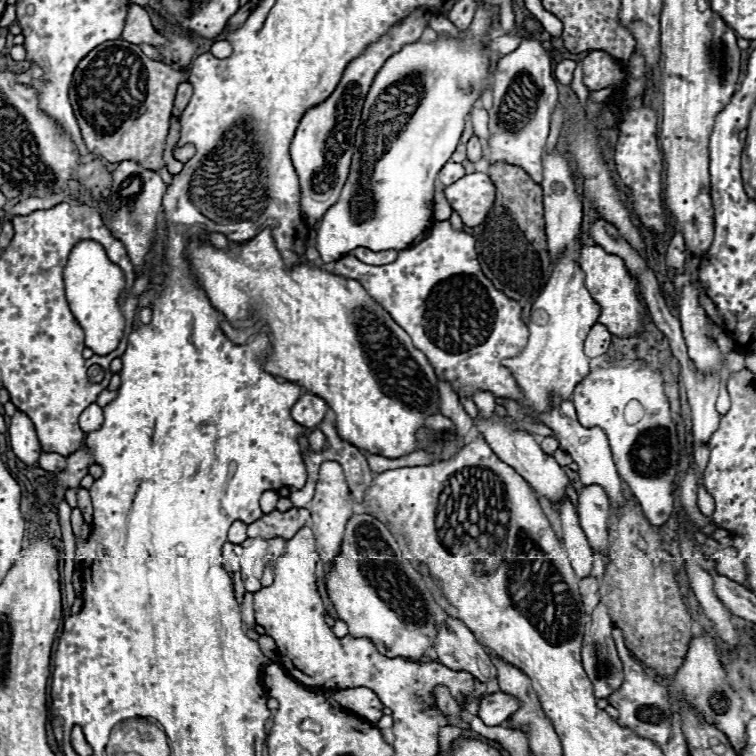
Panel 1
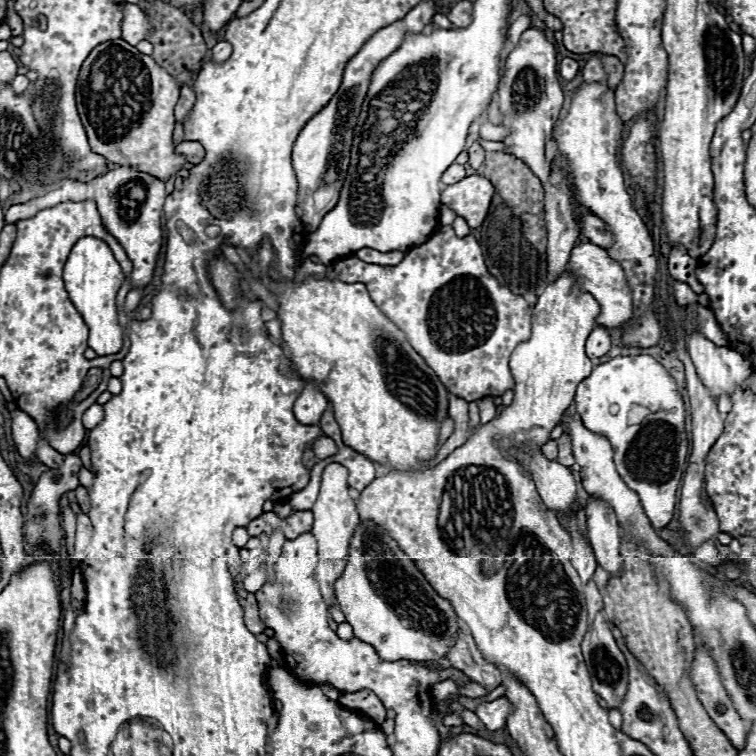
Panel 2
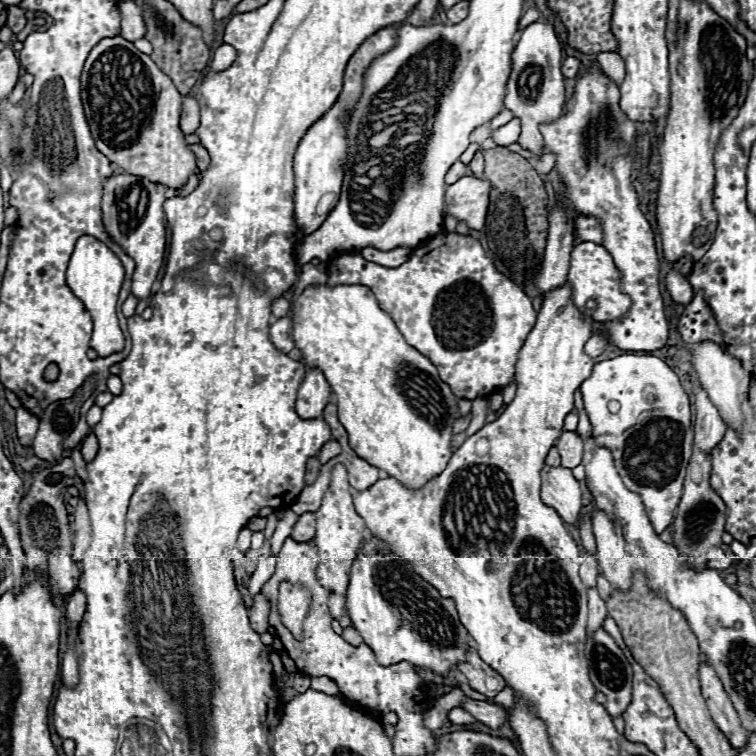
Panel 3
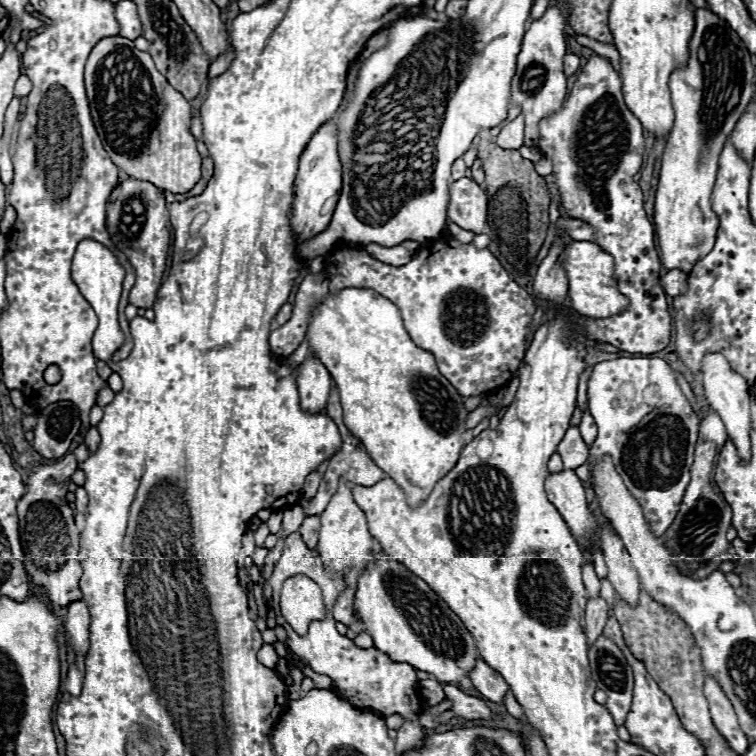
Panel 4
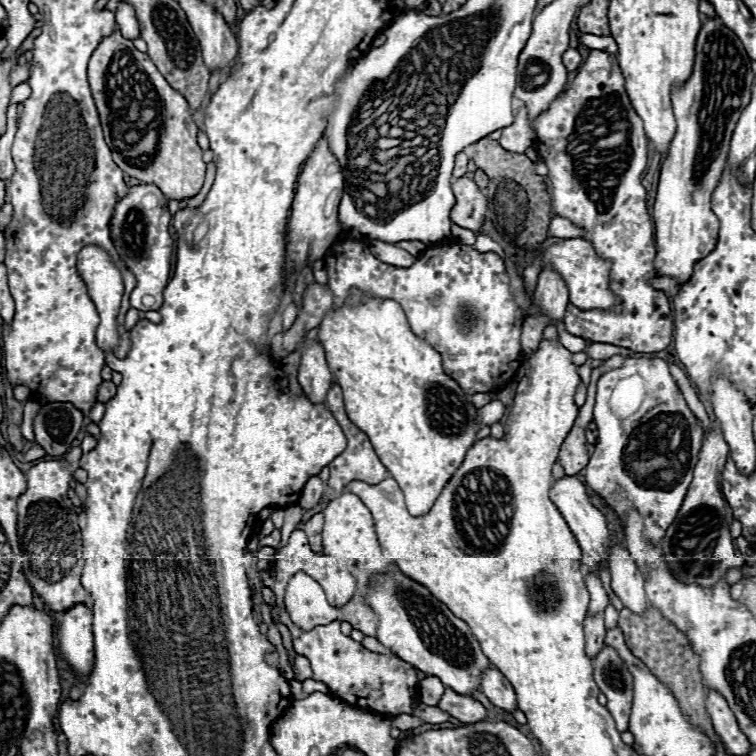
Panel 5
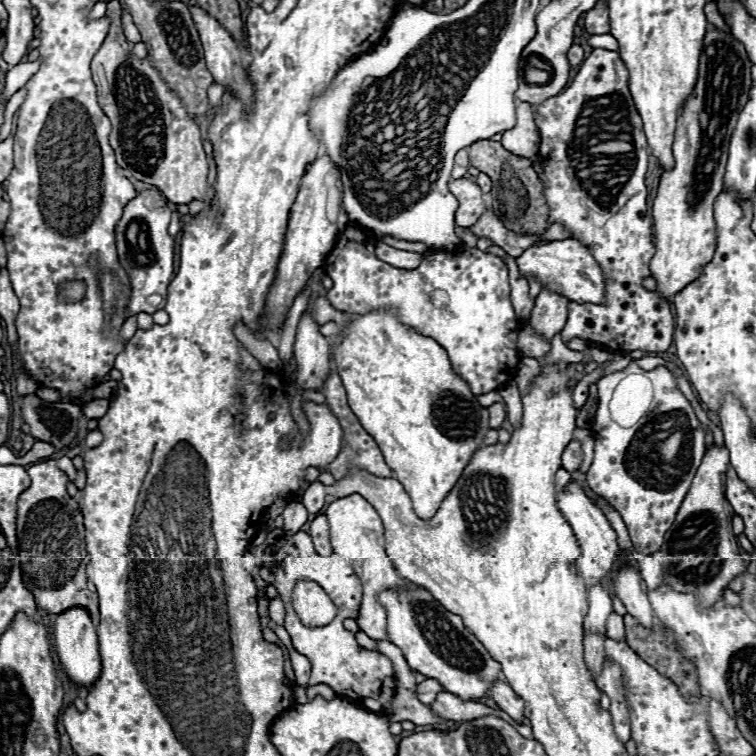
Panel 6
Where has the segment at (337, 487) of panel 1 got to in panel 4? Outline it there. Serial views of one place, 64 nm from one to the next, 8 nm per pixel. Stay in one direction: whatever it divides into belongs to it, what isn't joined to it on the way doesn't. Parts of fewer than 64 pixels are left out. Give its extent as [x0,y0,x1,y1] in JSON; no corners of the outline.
[318,482,374,628]

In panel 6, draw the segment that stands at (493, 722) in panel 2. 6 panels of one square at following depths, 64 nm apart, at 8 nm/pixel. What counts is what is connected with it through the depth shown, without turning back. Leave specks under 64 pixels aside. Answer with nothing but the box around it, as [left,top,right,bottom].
[430,692,494,722]

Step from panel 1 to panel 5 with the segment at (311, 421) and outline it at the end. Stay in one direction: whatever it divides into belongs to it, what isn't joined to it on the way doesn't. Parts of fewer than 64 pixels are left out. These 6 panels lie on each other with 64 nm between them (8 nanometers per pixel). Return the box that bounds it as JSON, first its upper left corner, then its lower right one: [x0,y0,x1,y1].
[298,338,332,404]

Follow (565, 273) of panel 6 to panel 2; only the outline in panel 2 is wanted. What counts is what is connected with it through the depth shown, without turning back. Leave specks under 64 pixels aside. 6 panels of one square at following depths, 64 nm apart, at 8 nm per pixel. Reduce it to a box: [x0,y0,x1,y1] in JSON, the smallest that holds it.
[570,242,634,330]

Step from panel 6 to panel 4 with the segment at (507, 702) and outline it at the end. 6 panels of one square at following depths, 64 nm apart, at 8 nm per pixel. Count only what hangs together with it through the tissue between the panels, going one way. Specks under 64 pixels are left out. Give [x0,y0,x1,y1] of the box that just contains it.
[468,658,510,704]

